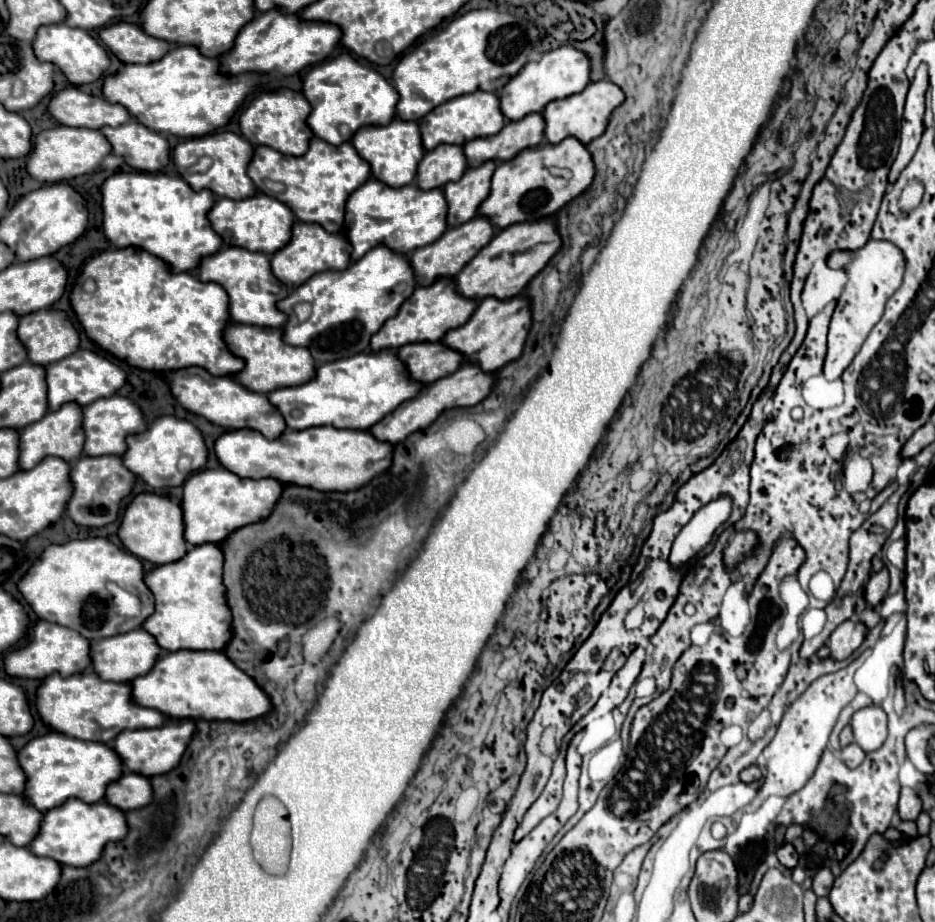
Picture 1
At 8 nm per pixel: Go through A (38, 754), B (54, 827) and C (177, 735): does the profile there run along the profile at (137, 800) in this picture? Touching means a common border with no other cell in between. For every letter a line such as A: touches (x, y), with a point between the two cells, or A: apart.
A: touches (111, 783)
B: touches (114, 805)
C: touches (138, 773)

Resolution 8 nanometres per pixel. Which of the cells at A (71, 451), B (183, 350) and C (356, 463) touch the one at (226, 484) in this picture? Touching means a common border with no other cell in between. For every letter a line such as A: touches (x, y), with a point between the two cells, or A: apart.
A: apart
B: apart
C: touches (252, 479)

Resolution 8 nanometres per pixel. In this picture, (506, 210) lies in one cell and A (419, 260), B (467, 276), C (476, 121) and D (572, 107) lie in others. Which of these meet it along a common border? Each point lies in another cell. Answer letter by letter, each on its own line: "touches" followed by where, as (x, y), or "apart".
A: touches (489, 219)
B: touches (525, 221)
C: apart
D: touches (565, 138)

